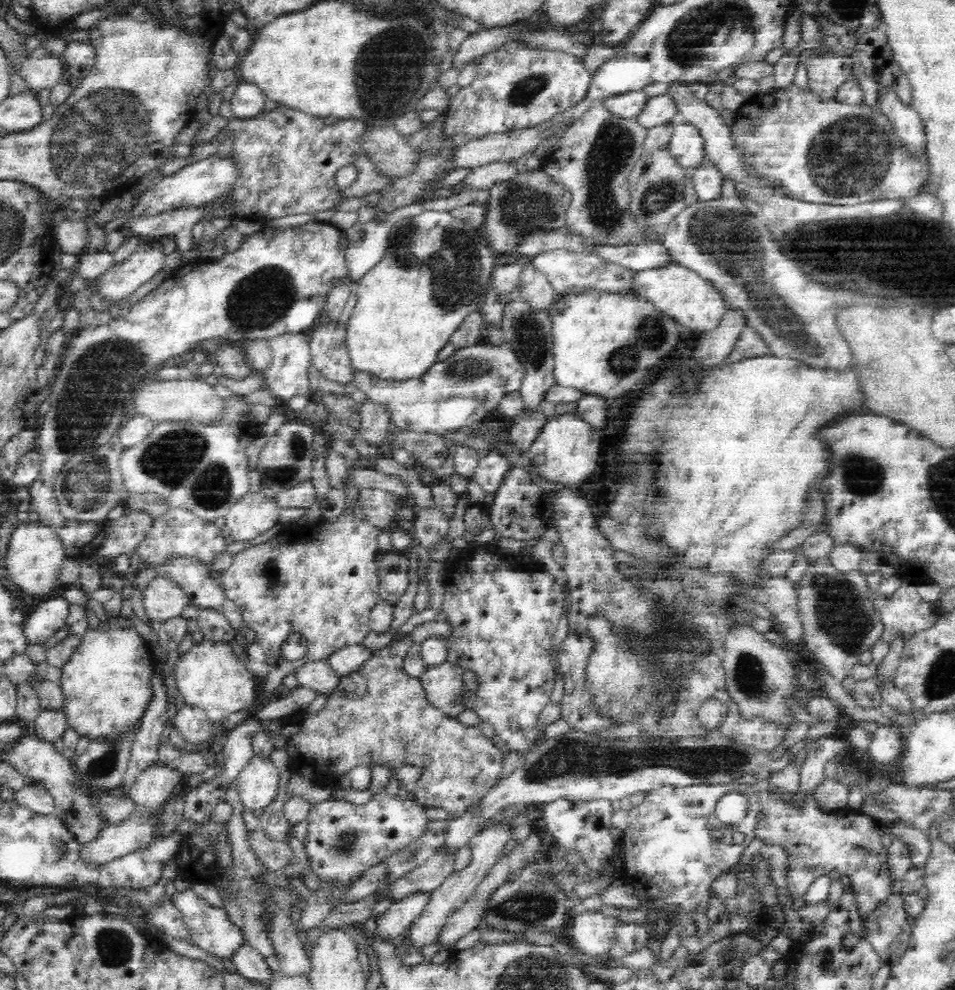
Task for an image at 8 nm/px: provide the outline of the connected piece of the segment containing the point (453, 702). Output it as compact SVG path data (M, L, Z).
M445 662L424 668L417 676L424 701L446 716L465 710L461 703L464 693L462 677L460 671Z

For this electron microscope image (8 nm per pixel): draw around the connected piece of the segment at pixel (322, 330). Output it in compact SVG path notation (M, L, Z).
M324 320L320 324L316 323L316 328L310 332L313 366L335 381L353 380L361 371L352 364L352 357L346 345L345 329L336 321Z

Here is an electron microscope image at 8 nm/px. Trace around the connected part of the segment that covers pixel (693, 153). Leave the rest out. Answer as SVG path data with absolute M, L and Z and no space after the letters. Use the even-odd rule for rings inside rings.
M676 123L669 141L670 151L678 156L678 159L684 163L684 167L690 168L704 157L701 151L702 141L699 129L693 124Z

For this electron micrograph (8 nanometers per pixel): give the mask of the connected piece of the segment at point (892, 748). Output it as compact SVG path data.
M879 726L871 734L870 742L864 751L872 762L888 764L901 756L901 736L894 727Z

